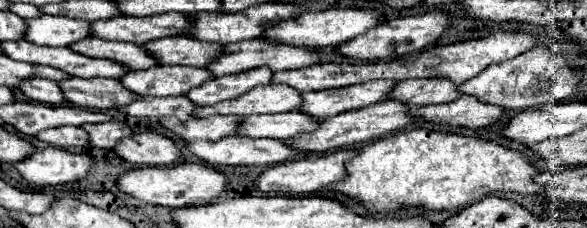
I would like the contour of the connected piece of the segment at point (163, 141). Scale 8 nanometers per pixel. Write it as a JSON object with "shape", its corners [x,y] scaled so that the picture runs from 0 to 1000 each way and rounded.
{"shape":[[[232,583],[225,601],[215,601],[204,618],[204,636],[194,662],[208,697],[228,724],[252,724],[252,732],[286,732],[303,715],[307,697],[307,645],[296,610],[276,592],[276,583]]]}

